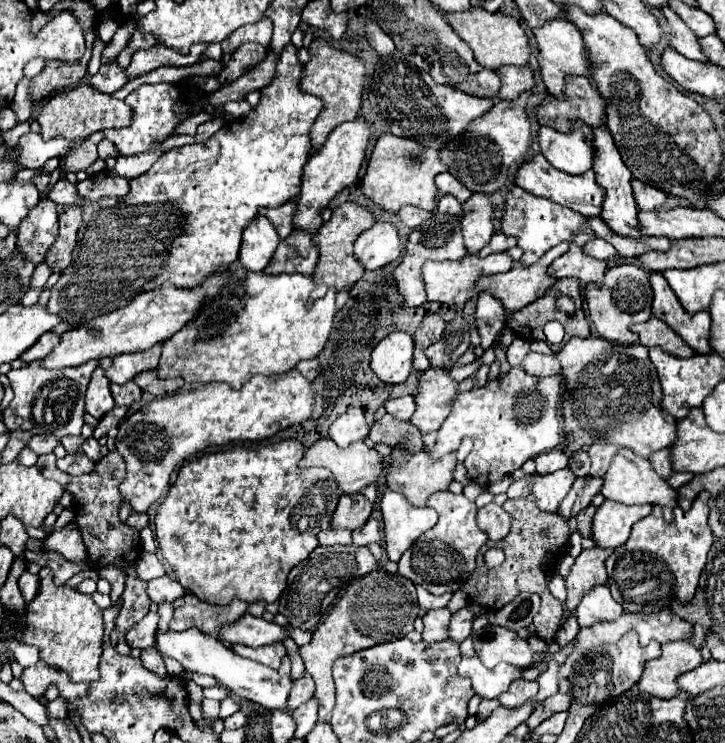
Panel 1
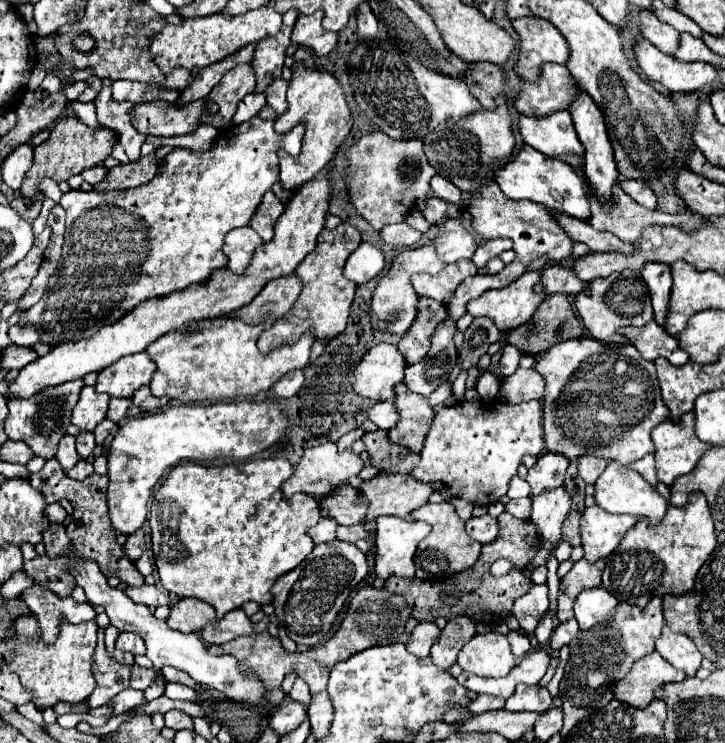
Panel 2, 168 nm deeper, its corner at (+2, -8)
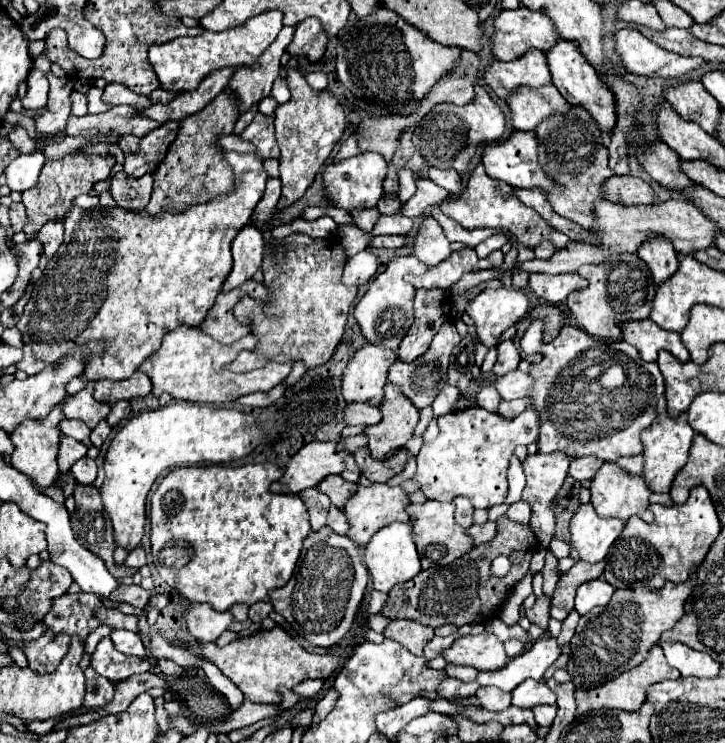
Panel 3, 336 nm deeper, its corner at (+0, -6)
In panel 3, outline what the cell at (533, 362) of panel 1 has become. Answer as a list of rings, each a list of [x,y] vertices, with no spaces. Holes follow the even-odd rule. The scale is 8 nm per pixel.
[[[519,369],[495,379],[495,387],[501,395],[501,399],[519,399],[519,397],[525,397],[527,391],[531,389],[531,377],[527,373],[521,373]]]

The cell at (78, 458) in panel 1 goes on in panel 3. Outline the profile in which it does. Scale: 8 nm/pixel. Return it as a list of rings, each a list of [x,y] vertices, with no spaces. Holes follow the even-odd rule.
[[[81,457],[73,467],[71,467],[73,477],[81,483],[81,485],[91,485],[97,477],[97,465],[93,459],[89,457]]]

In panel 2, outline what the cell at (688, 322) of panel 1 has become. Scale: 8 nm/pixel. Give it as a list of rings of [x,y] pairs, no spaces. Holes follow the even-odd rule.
[[[649,263],[641,269],[641,277],[645,279],[651,293],[655,323],[663,327],[667,319],[667,309],[669,309],[667,287],[671,287],[671,267],[663,267],[663,263]]]

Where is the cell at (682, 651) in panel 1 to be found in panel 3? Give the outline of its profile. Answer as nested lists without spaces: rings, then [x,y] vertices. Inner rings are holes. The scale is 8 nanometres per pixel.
[[[655,643],[649,651],[649,657],[633,667],[631,671],[625,671],[621,673],[619,677],[613,677],[593,689],[577,689],[575,691],[575,701],[577,701],[577,715],[583,715],[587,711],[595,711],[595,709],[621,709],[621,711],[637,711],[643,701],[645,701],[645,691],[649,685],[653,683],[659,683],[659,681],[665,681],[665,679],[679,679],[681,673],[673,667],[669,667],[669,663],[665,661],[665,655],[663,655],[663,649],[659,643]]]

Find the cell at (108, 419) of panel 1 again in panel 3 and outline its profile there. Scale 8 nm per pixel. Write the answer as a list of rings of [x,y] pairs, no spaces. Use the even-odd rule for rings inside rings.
[[[101,421],[101,423],[91,431],[91,437],[89,437],[89,439],[91,439],[91,443],[93,443],[95,447],[101,447],[109,433],[111,433],[111,427],[107,425],[107,421]]]

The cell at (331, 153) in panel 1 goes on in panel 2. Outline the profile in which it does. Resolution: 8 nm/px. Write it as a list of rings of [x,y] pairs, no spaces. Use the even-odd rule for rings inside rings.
[[[331,169],[325,171],[319,179],[311,179],[303,183],[291,201],[285,207],[285,213],[277,221],[273,241],[263,243],[257,249],[257,255],[253,263],[247,267],[243,275],[233,275],[227,268],[216,269],[211,273],[207,283],[193,283],[193,287],[187,287],[183,291],[173,291],[165,297],[155,297],[139,303],[133,311],[123,315],[123,319],[101,327],[93,337],[79,339],[79,341],[67,341],[55,345],[47,355],[39,357],[37,361],[29,363],[19,371],[19,377],[9,383],[9,395],[7,397],[29,397],[39,389],[59,385],[77,377],[85,377],[91,371],[101,371],[115,363],[117,359],[133,353],[145,351],[155,339],[161,335],[167,335],[171,331],[185,333],[189,323],[205,321],[205,319],[217,319],[231,315],[233,311],[249,305],[257,291],[261,287],[277,277],[287,275],[289,271],[295,271],[295,267],[309,255],[317,245],[317,235],[325,227],[325,217],[329,209],[329,197],[331,197]]]

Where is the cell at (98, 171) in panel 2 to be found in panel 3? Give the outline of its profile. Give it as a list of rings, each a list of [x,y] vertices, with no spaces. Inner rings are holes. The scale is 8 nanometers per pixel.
[[[123,171],[111,179],[111,197],[115,203],[127,211],[143,211],[151,199],[153,175],[133,179]]]

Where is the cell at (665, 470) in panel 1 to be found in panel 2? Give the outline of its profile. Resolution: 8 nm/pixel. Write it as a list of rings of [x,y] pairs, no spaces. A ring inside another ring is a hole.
[[[645,455],[643,459],[639,459],[637,463],[633,463],[629,467],[633,467],[637,473],[641,473],[645,479],[649,479],[649,483],[653,483],[653,487],[657,485],[657,471],[655,471],[655,457],[653,455]]]

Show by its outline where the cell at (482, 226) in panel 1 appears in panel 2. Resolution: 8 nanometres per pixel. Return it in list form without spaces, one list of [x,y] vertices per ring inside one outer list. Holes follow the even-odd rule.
[[[447,219],[441,225],[435,243],[437,243],[437,255],[441,255],[445,263],[471,259],[477,249],[475,235],[467,231],[459,219]]]

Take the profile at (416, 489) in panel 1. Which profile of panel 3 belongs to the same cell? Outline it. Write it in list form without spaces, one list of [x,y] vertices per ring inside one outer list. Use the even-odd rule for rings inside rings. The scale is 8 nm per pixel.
[[[371,483],[369,487],[363,487],[359,485],[357,493],[345,503],[343,507],[343,513],[345,513],[345,519],[349,523],[349,531],[347,531],[347,537],[357,543],[359,547],[365,547],[369,543],[369,539],[379,531],[383,529],[385,525],[393,523],[394,521],[410,522],[410,516],[407,514],[405,507],[409,505],[409,499],[407,499],[407,493],[401,489],[401,487],[389,487],[385,483]]]

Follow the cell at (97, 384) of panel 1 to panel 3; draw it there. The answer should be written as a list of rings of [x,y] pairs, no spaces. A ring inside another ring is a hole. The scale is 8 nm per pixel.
[[[85,387],[79,393],[67,397],[61,405],[61,411],[67,419],[81,419],[89,429],[109,415],[109,405],[103,405],[93,399],[93,387]]]

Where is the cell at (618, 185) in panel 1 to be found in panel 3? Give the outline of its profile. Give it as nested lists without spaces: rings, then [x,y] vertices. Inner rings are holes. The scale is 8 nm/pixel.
[[[557,39],[557,43],[545,51],[547,55],[547,65],[551,71],[551,83],[559,89],[559,93],[573,105],[583,105],[587,107],[587,111],[595,117],[595,121],[599,123],[599,129],[603,133],[609,133],[615,125],[615,101],[613,101],[613,93],[605,87],[605,83],[599,79],[597,71],[591,69],[589,61],[579,53],[579,45],[577,41],[567,41],[567,39]]]

